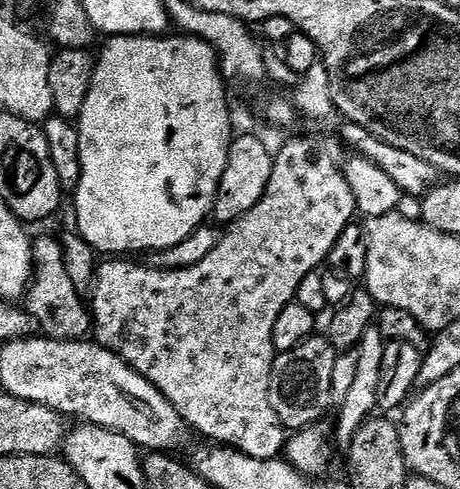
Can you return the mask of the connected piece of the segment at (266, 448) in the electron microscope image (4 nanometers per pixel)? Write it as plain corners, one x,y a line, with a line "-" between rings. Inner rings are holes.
296,137
285,140
282,151
275,154
272,162
272,174
270,183
262,195
262,199
246,215
242,215
237,221
231,222
227,226
228,230
223,230
221,239
202,259
202,263
194,263
194,267
185,269
157,269
149,267
147,264
135,265
132,259
104,259
97,264
96,275
90,290
92,305
90,301
90,329
94,334
97,345
115,353
117,357
125,362
138,375
142,375
150,384
158,389
161,395
176,408
176,411
189,430
201,433
204,437
209,437
209,442
220,447
235,449
238,453
245,453
254,459
274,459
280,457
286,449
286,430
284,424
274,415
274,407
270,407
270,371
272,370
272,359
277,352
272,345
274,335
274,323
278,315
287,305
293,304
298,291
298,283
306,279
306,275
317,272
327,262
330,251
342,235
344,228
353,220
352,216
357,216
358,210
354,191
350,191
350,183
346,183
343,168
319,145
316,141
311,141
308,137

